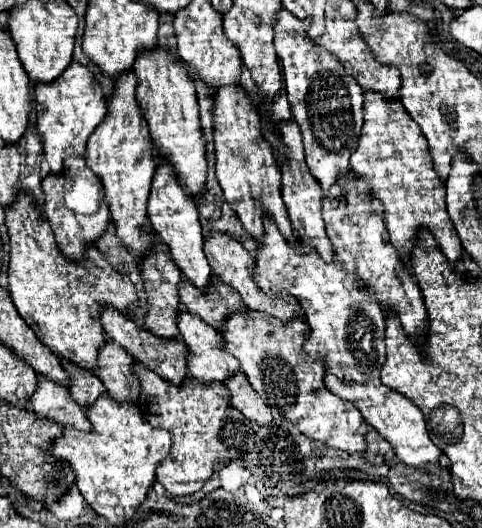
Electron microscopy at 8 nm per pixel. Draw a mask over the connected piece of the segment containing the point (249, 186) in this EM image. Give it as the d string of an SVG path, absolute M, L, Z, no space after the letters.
M239 85L237 89L219 89L217 91L217 101L213 103L213 129L215 129L215 155L217 155L217 181L225 193L225 201L229 207L237 213L237 217L243 223L243 231L249 233L255 243L263 241L265 235L265 217L271 217L277 223L277 229L281 235L289 241L289 245L297 245L297 237L291 229L287 209L281 199L281 169L279 163L273 155L273 147L261 137L261 121L257 113L253 113L253 103L245 95L243 87Z

